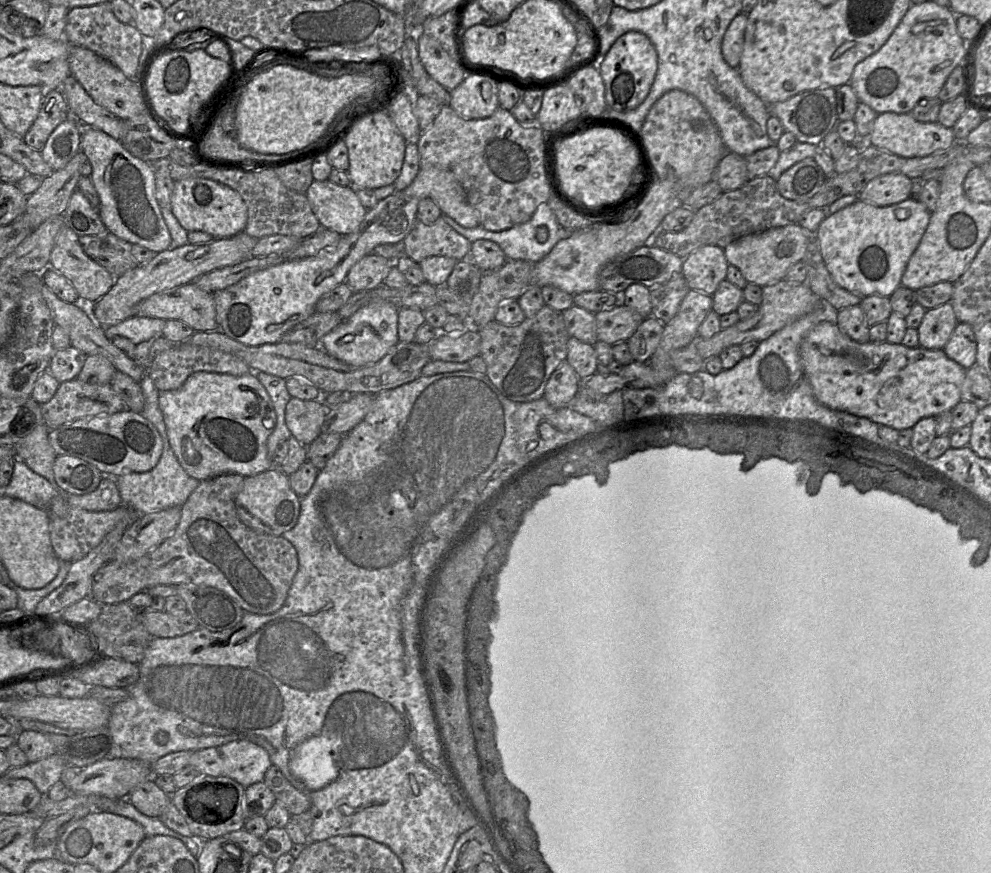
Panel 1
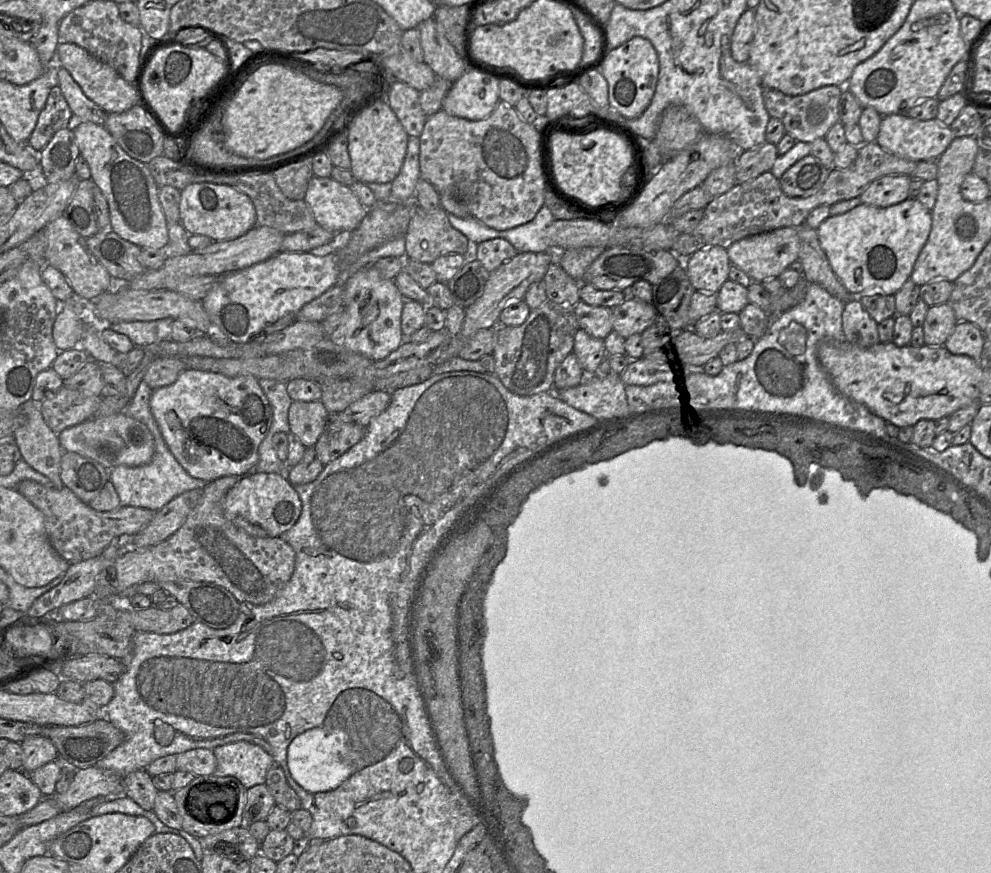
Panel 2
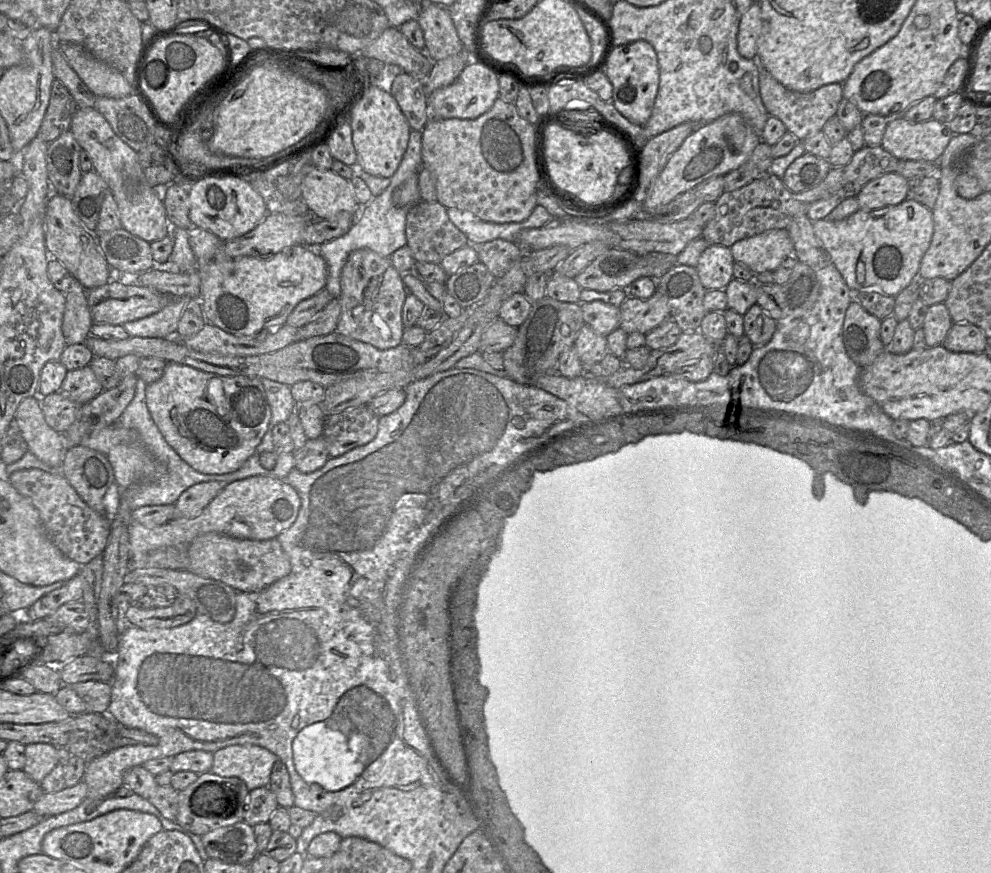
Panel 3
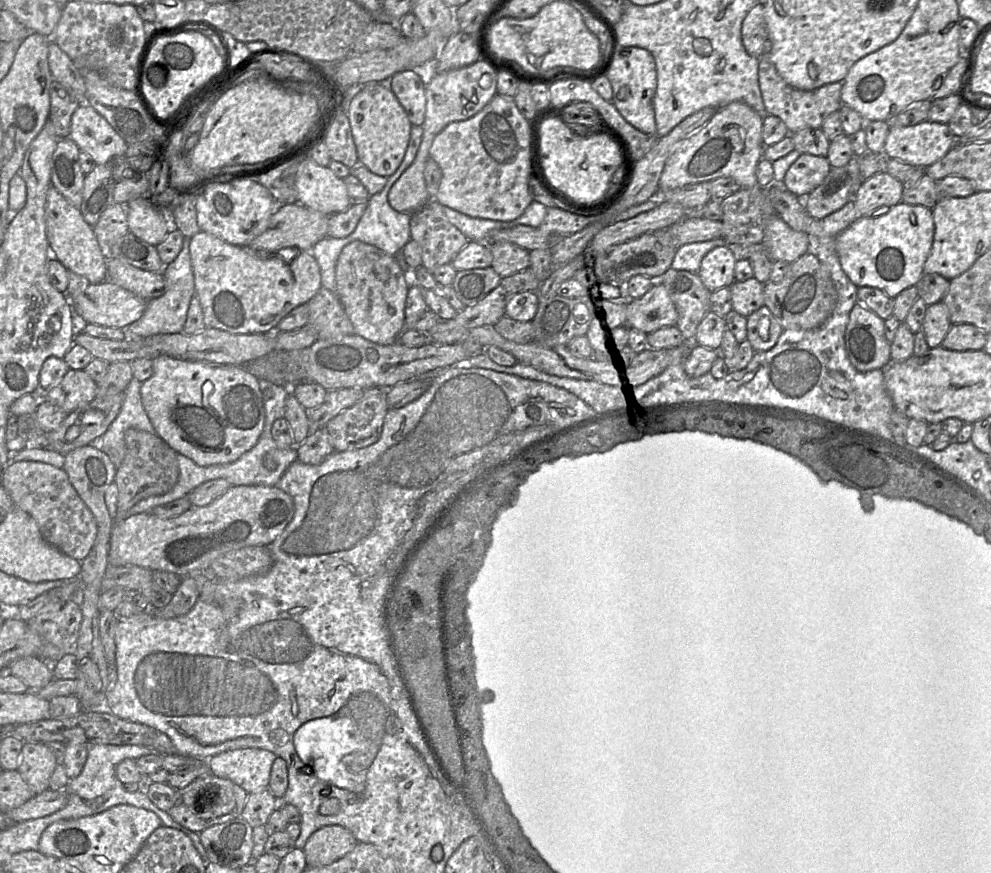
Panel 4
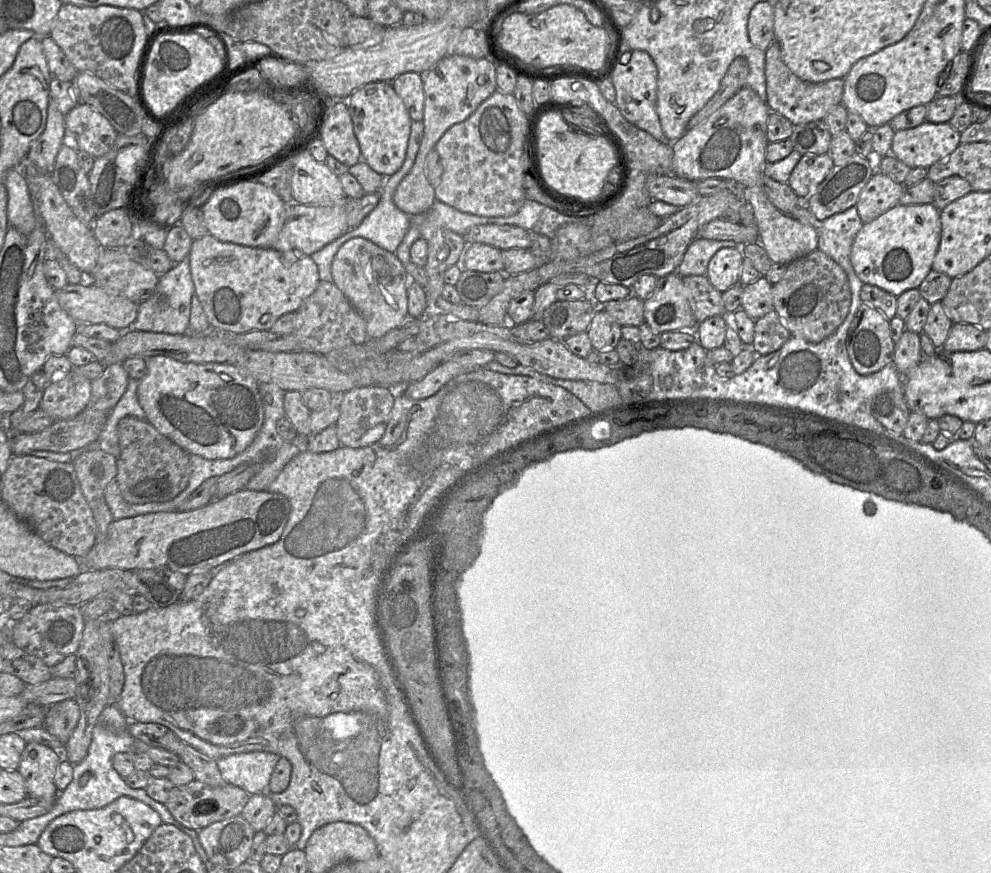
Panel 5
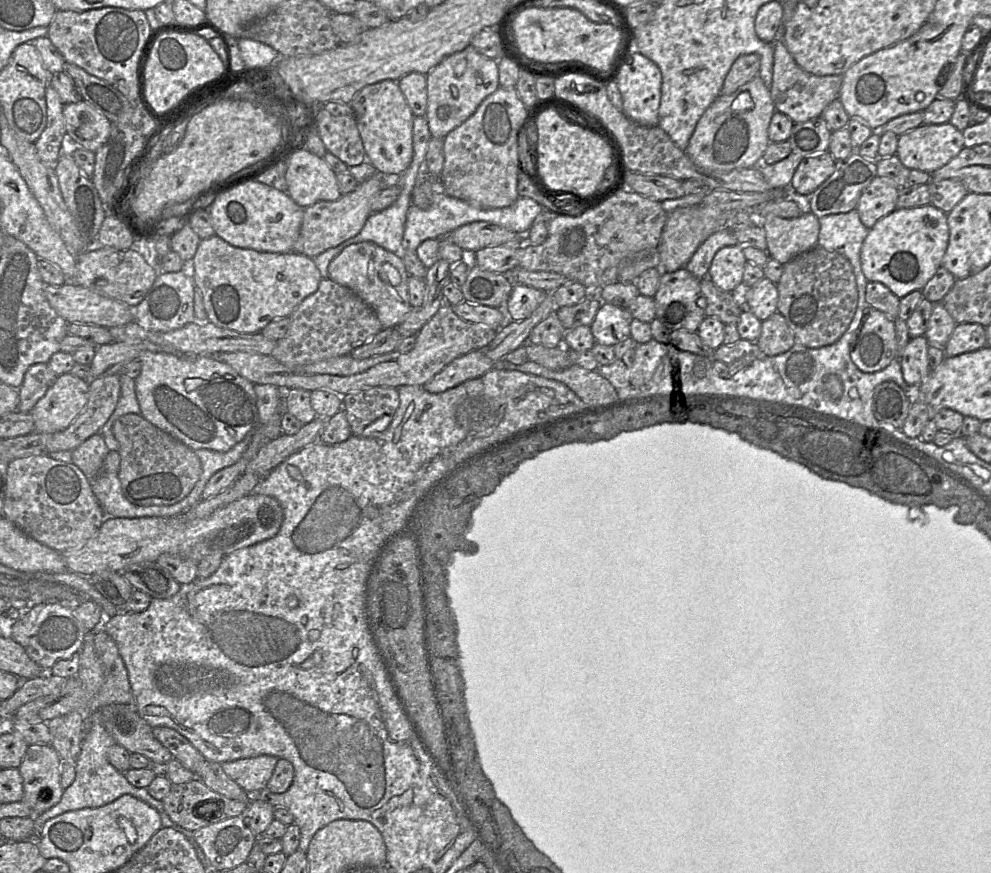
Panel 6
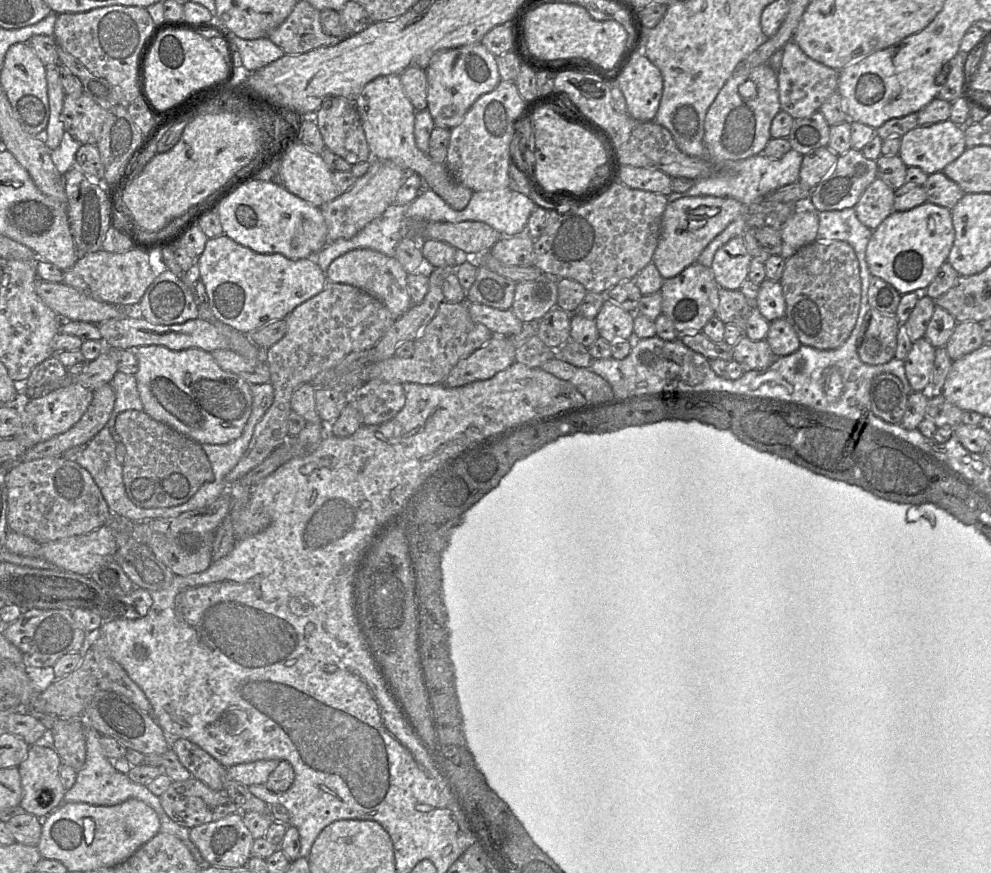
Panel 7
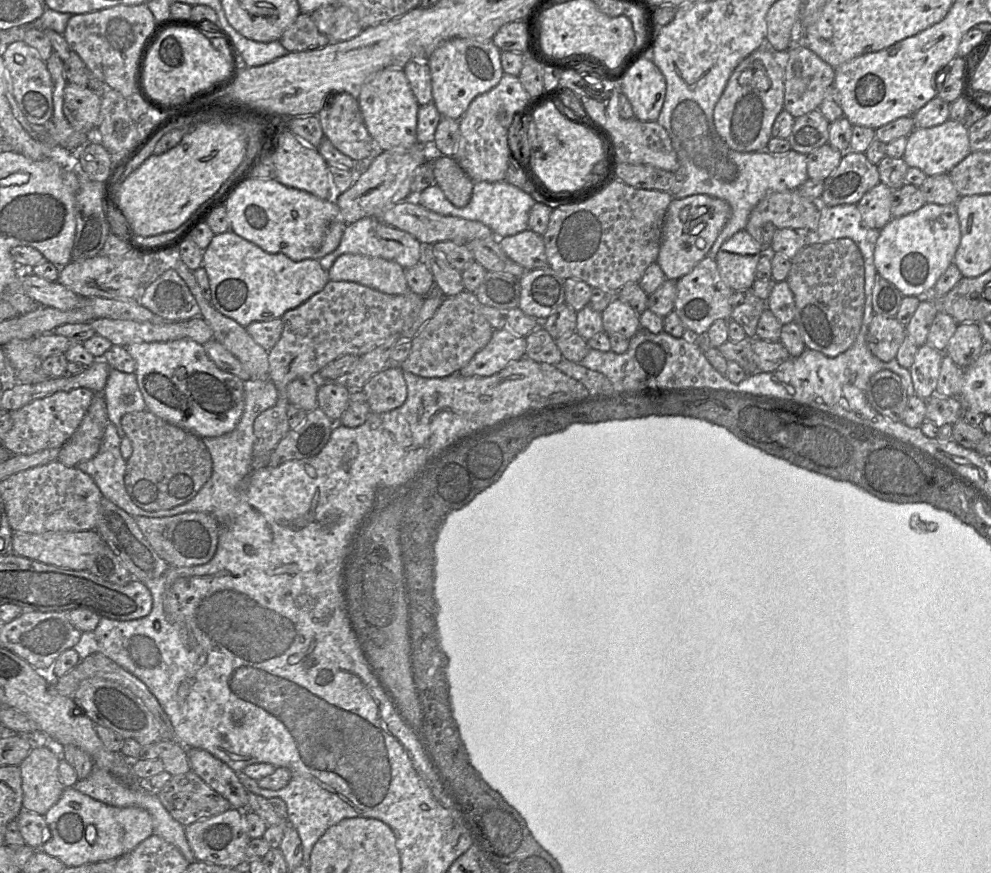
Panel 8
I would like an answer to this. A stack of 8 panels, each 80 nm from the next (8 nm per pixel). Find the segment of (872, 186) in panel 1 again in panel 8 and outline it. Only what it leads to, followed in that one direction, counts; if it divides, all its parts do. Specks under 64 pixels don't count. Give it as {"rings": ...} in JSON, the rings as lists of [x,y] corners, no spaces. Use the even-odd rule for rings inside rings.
{"rings":[[[879,182],[857,203],[863,225],[881,230],[891,219],[892,189]]]}

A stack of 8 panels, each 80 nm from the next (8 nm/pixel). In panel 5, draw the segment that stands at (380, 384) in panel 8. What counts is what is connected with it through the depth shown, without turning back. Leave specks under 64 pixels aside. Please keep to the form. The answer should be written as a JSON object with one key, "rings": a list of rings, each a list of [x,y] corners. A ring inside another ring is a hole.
{"rings":[[[383,386],[353,388],[339,396],[340,415],[335,423],[340,446],[362,448],[379,441],[393,408],[396,391]]]}

